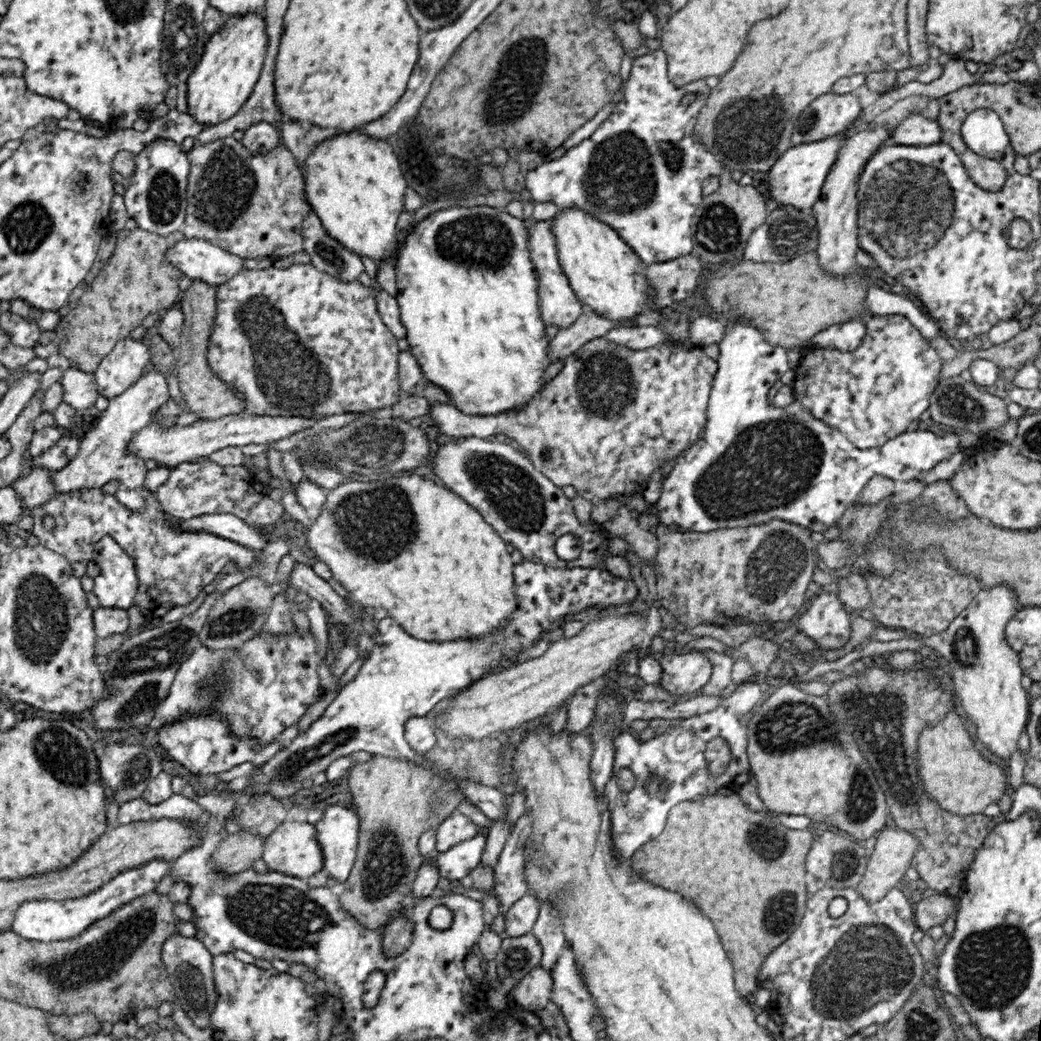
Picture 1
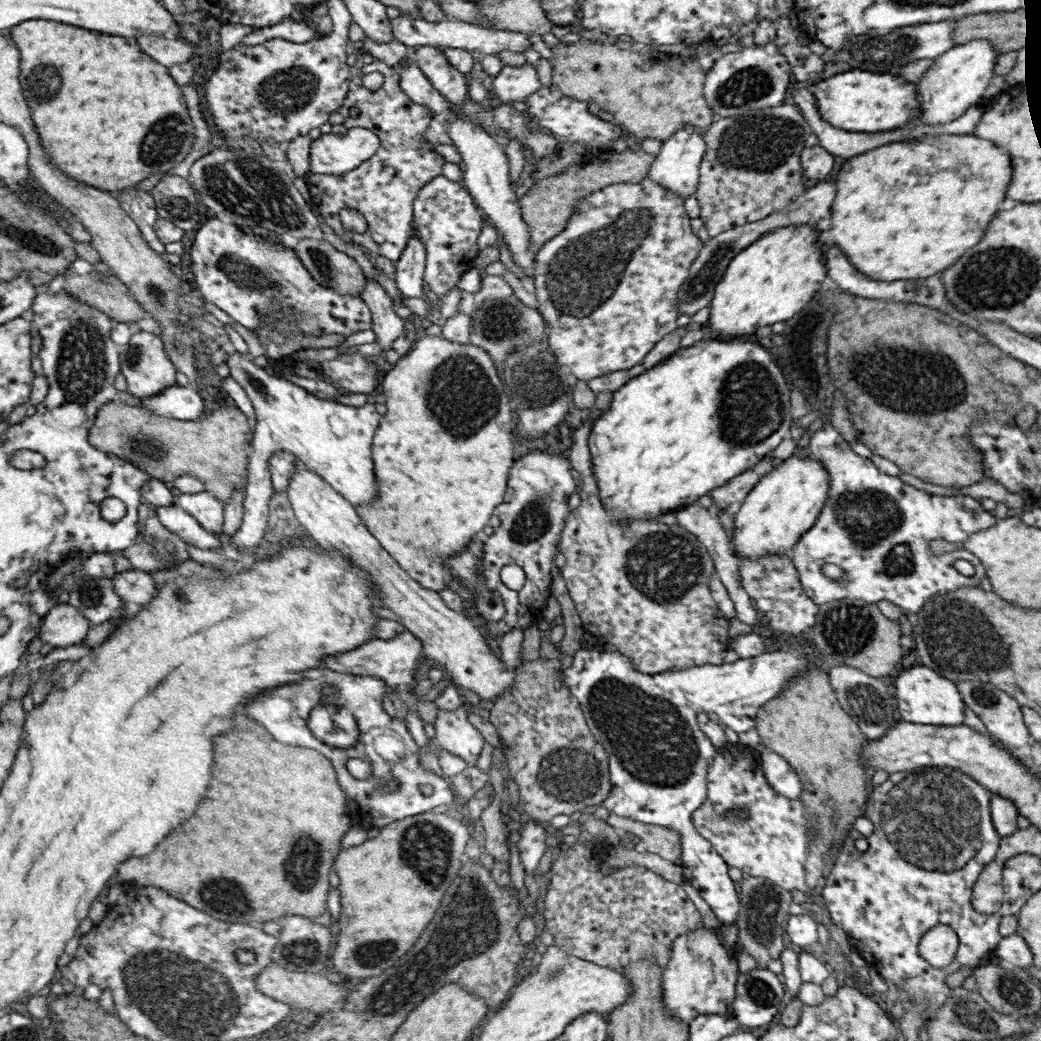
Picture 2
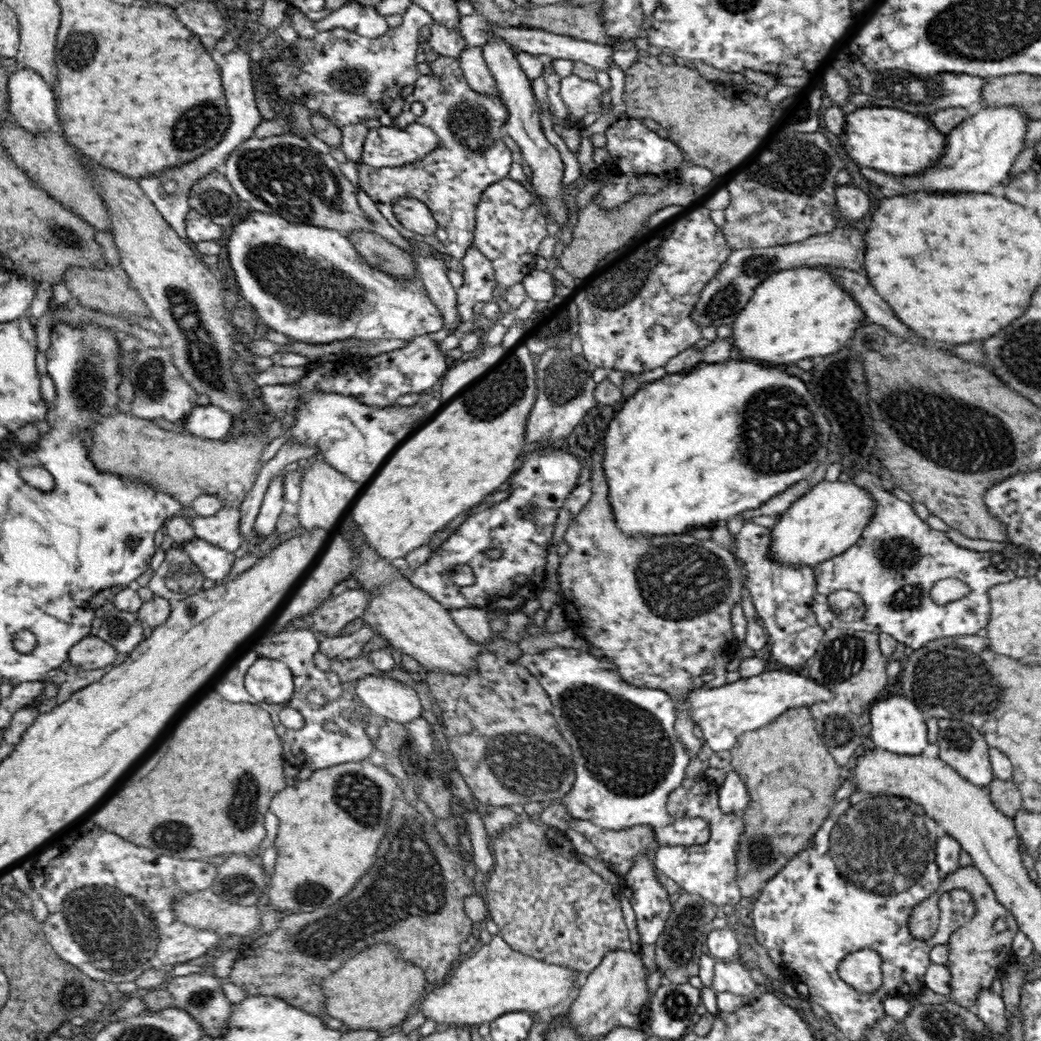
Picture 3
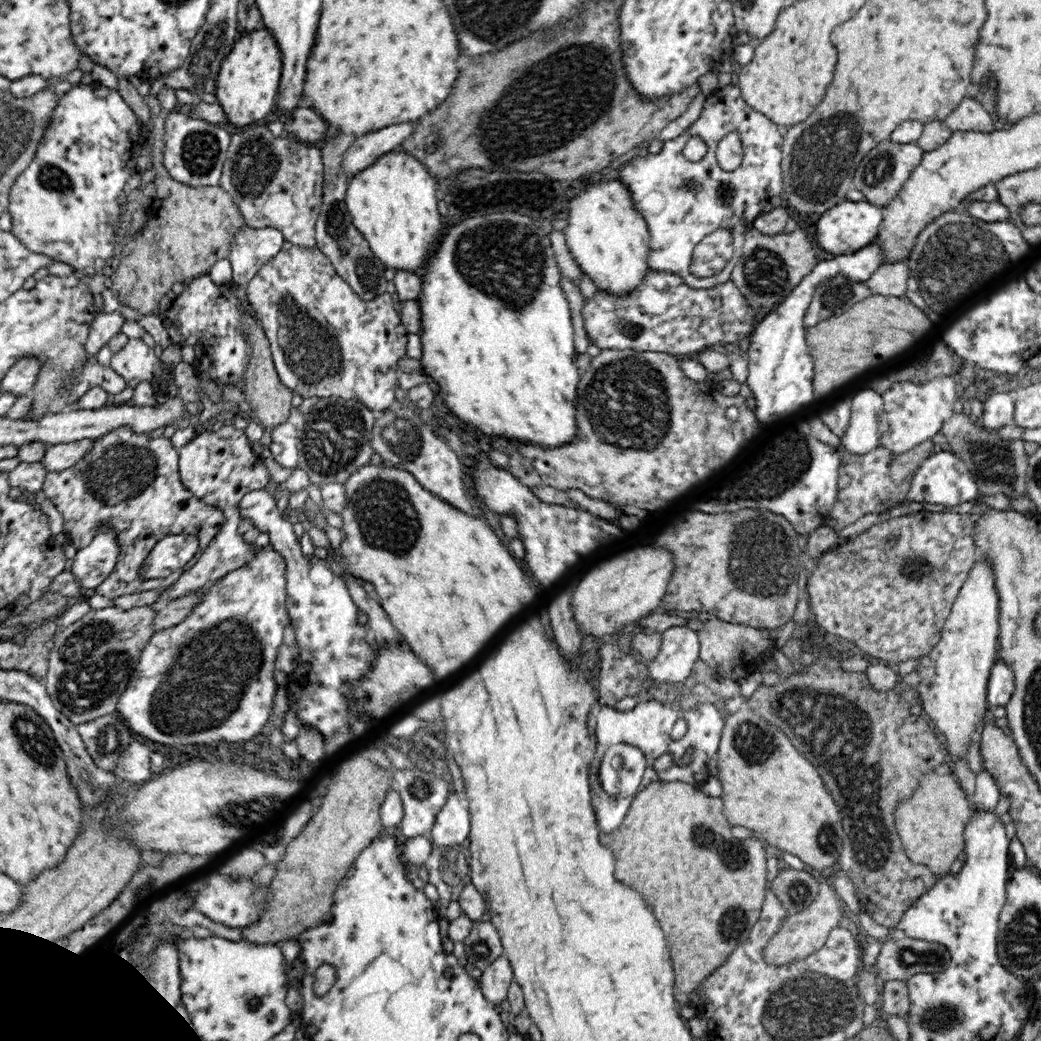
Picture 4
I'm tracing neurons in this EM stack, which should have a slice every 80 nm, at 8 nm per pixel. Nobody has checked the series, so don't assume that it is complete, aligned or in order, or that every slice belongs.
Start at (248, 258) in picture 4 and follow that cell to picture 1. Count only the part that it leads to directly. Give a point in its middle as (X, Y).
(202, 261)

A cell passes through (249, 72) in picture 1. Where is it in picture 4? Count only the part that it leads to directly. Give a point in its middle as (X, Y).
(245, 89)

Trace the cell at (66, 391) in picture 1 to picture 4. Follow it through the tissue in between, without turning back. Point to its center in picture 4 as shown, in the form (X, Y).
(137, 362)

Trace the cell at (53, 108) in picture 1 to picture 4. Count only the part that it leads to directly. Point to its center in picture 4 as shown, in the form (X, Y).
(32, 36)

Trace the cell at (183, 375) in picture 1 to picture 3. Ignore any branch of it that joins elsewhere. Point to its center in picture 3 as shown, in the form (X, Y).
(598, 231)

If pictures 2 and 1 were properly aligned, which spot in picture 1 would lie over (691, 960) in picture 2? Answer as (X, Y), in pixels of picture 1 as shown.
(998, 501)

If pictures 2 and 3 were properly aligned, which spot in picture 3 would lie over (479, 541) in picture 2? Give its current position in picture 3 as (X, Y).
(468, 515)

